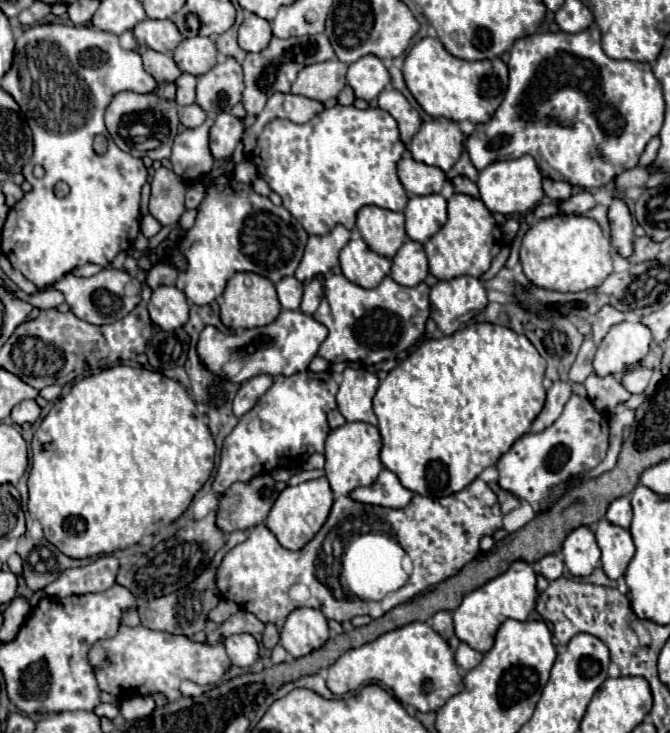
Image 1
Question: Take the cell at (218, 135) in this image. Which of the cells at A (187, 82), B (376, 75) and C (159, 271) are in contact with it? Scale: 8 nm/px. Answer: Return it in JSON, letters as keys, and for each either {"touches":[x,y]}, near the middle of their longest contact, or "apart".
{"A":"apart","B":"apart","C":"apart"}

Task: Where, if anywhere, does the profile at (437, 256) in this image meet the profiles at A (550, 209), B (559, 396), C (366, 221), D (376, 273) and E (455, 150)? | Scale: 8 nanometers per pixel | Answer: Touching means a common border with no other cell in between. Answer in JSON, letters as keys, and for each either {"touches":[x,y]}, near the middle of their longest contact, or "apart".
{"A":"apart","B":"apart","C":"apart","D":"apart","E":"apart"}

